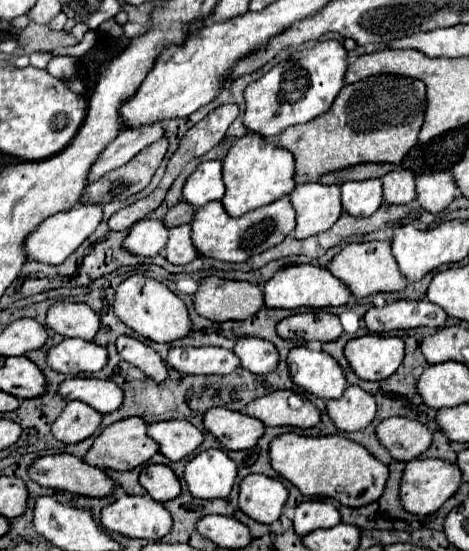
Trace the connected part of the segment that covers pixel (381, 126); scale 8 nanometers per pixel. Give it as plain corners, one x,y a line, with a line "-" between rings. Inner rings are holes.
375,75
345,85
331,109
303,125
293,125
275,143
295,155
295,181
317,181
319,175
357,163
401,163
417,143
427,109
425,85
403,75

